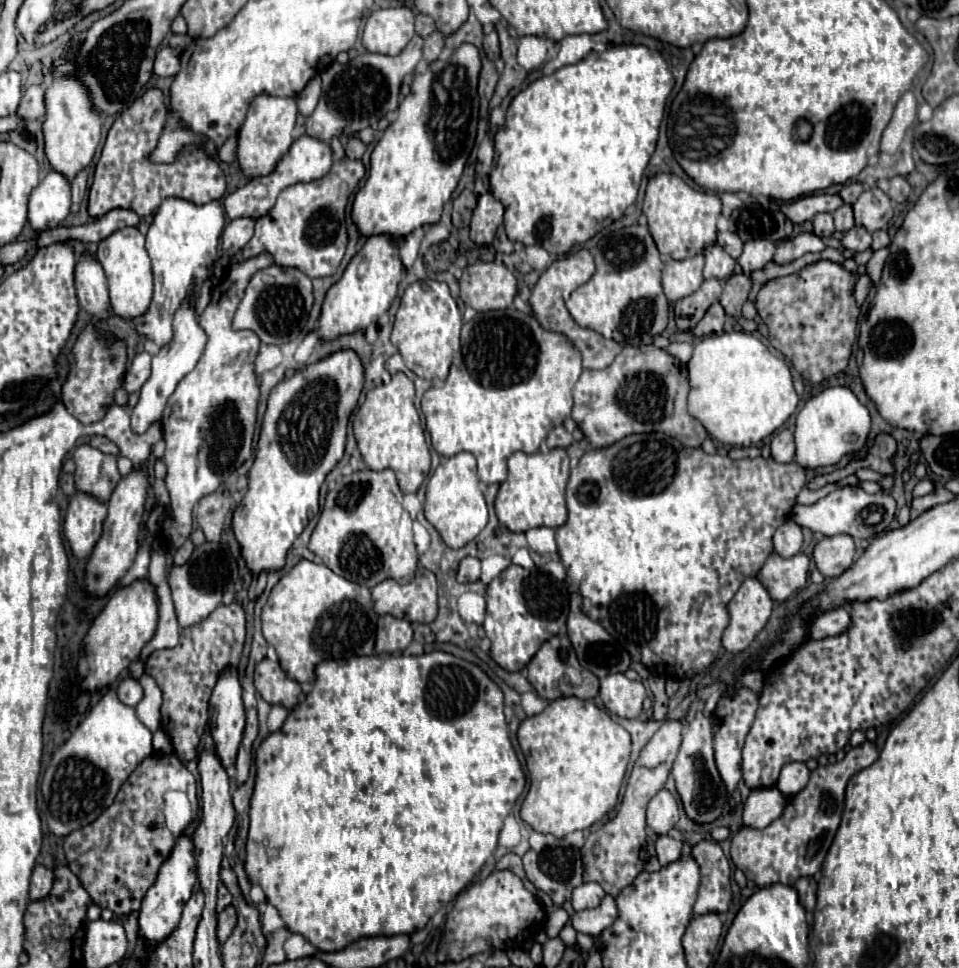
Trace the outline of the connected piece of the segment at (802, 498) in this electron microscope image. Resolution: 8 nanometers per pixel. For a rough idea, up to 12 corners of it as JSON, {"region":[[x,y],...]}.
{"region":[[828,483],[817,491],[804,487],[797,503],[811,505],[837,488]]}

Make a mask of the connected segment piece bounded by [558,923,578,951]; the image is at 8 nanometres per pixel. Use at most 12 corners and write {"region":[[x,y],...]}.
{"region":[[570,923],[562,927],[558,937],[562,939],[566,947],[576,945],[576,931]]}

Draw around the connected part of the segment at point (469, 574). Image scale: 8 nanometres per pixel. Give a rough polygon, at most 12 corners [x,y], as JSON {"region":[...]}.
{"region":[[464,557],[456,569],[458,583],[480,577],[480,559]]}

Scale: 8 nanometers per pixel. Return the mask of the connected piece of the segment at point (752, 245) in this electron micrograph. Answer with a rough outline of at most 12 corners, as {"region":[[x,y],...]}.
{"region":[[768,239],[744,243],[738,263],[744,273],[762,269],[776,247]]}

